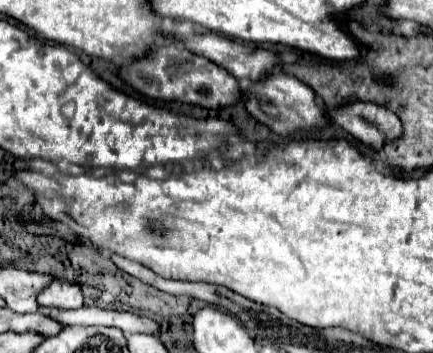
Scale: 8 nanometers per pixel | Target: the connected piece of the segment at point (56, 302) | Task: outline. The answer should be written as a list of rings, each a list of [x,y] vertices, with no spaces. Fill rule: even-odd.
[[[57,279],[37,295],[37,303],[51,309],[79,309],[83,307],[83,295],[79,285]]]

